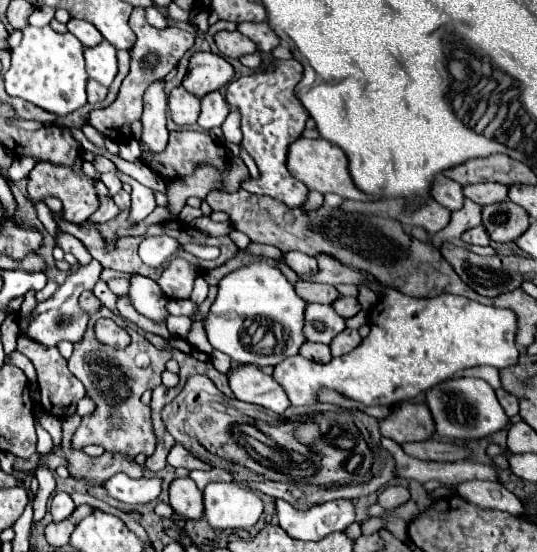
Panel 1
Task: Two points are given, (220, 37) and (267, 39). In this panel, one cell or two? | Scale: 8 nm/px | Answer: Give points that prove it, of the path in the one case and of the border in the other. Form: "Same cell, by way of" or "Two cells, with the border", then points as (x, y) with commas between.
Two cells, with the border (237, 31), (247, 36), (247, 38), (250, 38), (256, 44), (258, 51)

